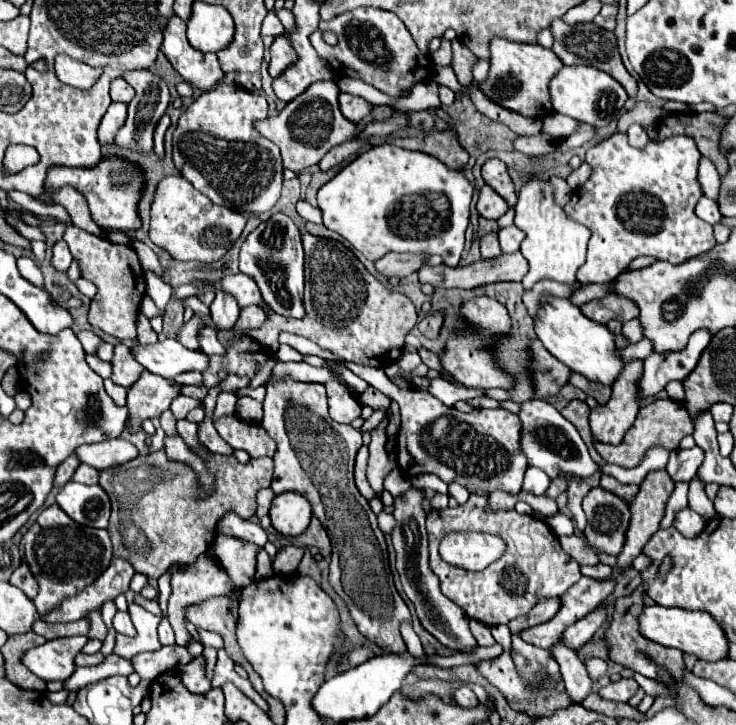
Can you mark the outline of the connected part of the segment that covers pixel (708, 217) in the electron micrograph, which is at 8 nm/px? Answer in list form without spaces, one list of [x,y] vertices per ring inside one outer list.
[[[706,196],[700,198],[700,202],[696,204],[696,216],[700,216],[704,222],[708,224],[716,224],[720,222],[720,210],[718,210],[718,204]]]

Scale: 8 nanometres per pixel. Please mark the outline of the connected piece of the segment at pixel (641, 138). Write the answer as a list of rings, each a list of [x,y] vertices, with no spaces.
[[[640,124],[630,126],[626,134],[628,134],[628,140],[630,140],[632,146],[642,146],[642,144],[648,142],[648,136],[646,136],[646,132],[644,132],[644,128]]]

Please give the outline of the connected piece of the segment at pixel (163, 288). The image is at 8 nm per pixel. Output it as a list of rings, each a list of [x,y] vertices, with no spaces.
[[[146,272],[146,288],[148,288],[146,292],[150,294],[150,298],[152,298],[156,306],[164,314],[166,305],[174,290],[164,280],[156,278],[156,274],[152,274],[152,272]]]

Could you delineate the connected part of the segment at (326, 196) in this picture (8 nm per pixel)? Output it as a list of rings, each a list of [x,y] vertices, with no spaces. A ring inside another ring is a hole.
[[[380,144],[362,152],[318,190],[318,208],[324,214],[324,226],[340,234],[372,262],[388,252],[428,252],[440,254],[448,266],[458,266],[464,250],[464,232],[470,220],[472,192],[474,186],[462,170],[452,170],[424,152]]]

